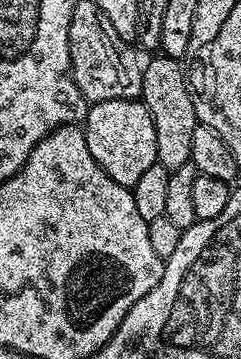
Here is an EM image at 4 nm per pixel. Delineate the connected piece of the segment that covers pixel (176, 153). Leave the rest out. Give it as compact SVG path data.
M160 53L142 67L142 89L140 99L146 105L154 121L154 141L156 142L156 161L170 173L178 165L190 162L190 144L196 128L196 114L192 93L188 90L188 77L181 60L171 59Z

